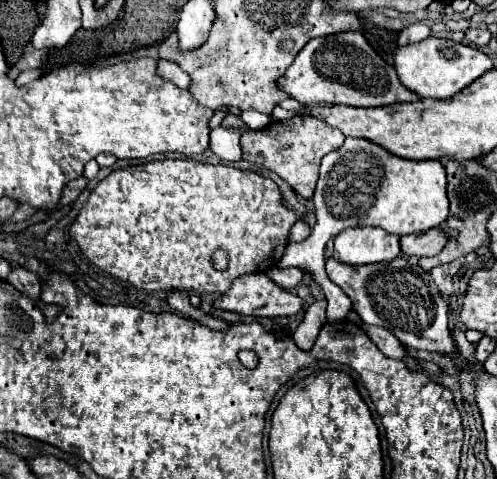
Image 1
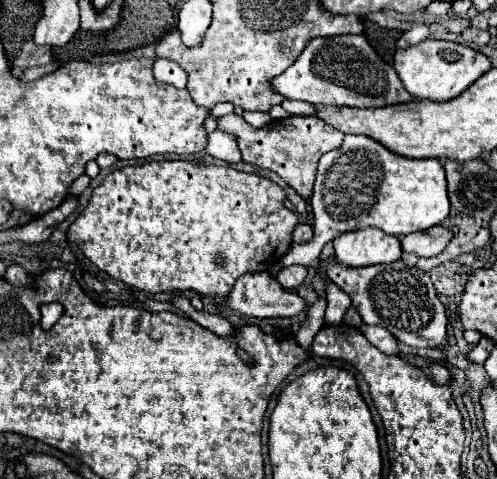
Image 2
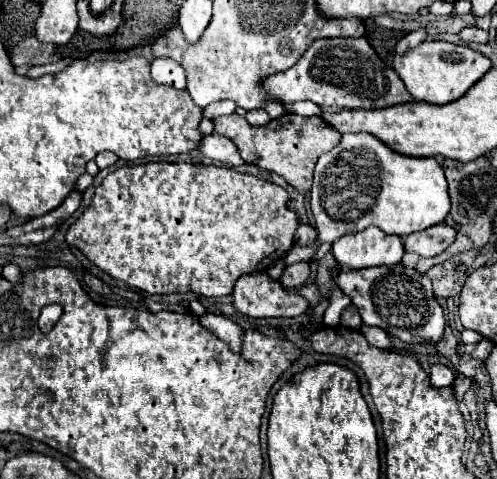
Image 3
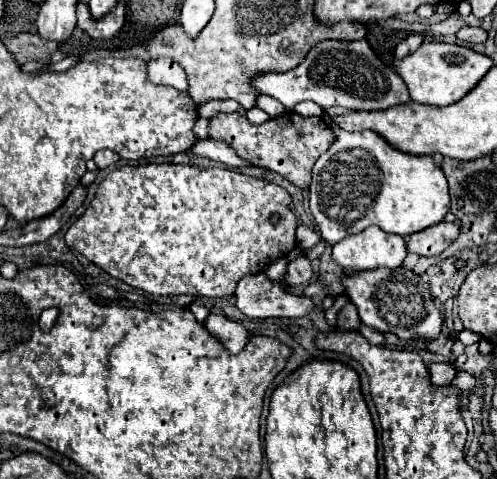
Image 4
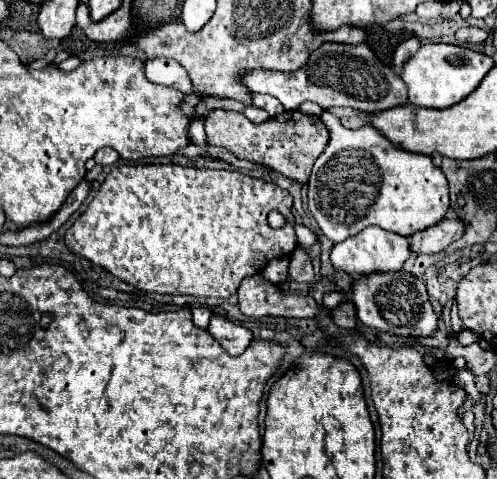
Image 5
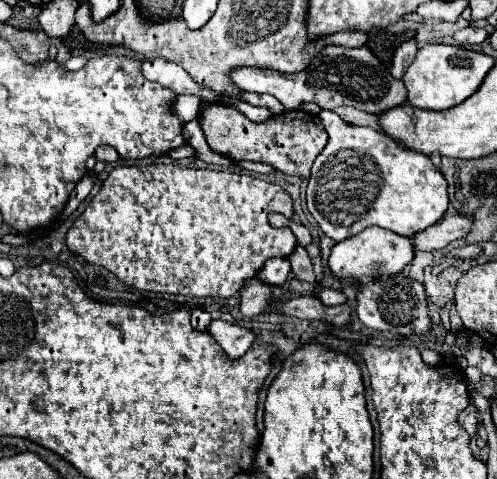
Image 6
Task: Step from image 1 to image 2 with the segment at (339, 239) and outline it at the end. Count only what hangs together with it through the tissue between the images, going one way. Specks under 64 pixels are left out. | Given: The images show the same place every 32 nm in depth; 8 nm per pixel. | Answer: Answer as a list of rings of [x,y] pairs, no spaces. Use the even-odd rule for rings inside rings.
[[[378,228],[344,232],[334,240],[334,250],[340,264],[354,268],[370,264],[390,264],[402,256],[400,240]]]

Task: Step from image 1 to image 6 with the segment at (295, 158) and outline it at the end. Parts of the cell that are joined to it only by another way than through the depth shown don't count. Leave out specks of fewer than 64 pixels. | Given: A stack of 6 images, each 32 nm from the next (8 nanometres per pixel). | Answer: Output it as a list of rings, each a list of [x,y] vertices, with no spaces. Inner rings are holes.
[[[216,104],[216,106],[204,108],[204,112],[200,114],[200,124],[204,128],[206,140],[212,150],[220,154],[230,154],[236,160],[262,162],[272,166],[274,170],[280,170],[290,176],[300,176],[300,178],[310,176],[310,168],[316,156],[324,150],[328,142],[328,134],[322,126],[322,120],[316,114],[308,114],[304,110],[282,112],[262,124],[256,124],[256,122],[250,122],[242,112]]]

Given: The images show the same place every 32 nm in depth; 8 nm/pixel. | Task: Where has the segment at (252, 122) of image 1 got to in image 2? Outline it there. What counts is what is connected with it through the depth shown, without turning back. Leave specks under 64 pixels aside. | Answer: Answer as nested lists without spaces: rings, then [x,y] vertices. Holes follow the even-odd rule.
[[[244,112],[242,118],[244,118],[252,128],[262,128],[262,126],[266,126],[266,124],[272,122],[270,114],[264,114],[264,112]]]

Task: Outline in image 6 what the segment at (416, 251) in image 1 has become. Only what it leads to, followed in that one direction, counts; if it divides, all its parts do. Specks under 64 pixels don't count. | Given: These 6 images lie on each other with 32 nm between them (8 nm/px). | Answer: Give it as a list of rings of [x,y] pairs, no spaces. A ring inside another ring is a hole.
[[[462,214],[444,216],[438,224],[430,226],[424,232],[418,232],[414,236],[414,250],[424,250],[424,252],[442,250],[450,242],[454,242],[458,238],[464,238],[468,234],[470,226],[472,226],[472,220],[468,220]]]

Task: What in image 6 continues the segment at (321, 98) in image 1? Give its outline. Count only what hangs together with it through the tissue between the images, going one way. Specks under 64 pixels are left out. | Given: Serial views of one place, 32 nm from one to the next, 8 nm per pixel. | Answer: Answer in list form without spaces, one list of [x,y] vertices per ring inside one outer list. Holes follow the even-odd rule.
[[[324,46],[324,50],[312,58],[312,64],[308,64],[308,68],[296,74],[282,74],[276,70],[262,70],[262,68],[238,68],[230,76],[234,84],[238,84],[248,92],[276,96],[286,110],[296,110],[304,102],[314,102],[320,108],[328,110],[336,106],[354,106],[364,112],[380,114],[406,102],[404,82],[396,80],[374,54],[370,60],[368,46],[360,48]]]

